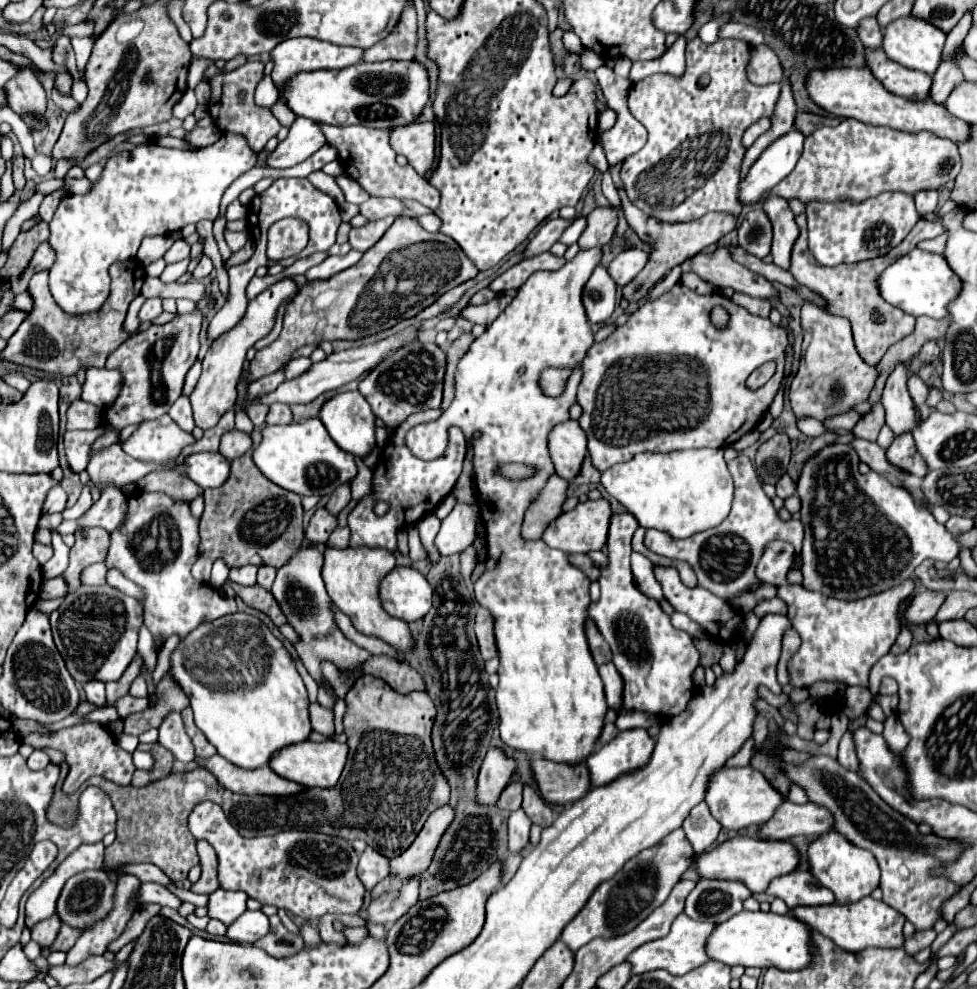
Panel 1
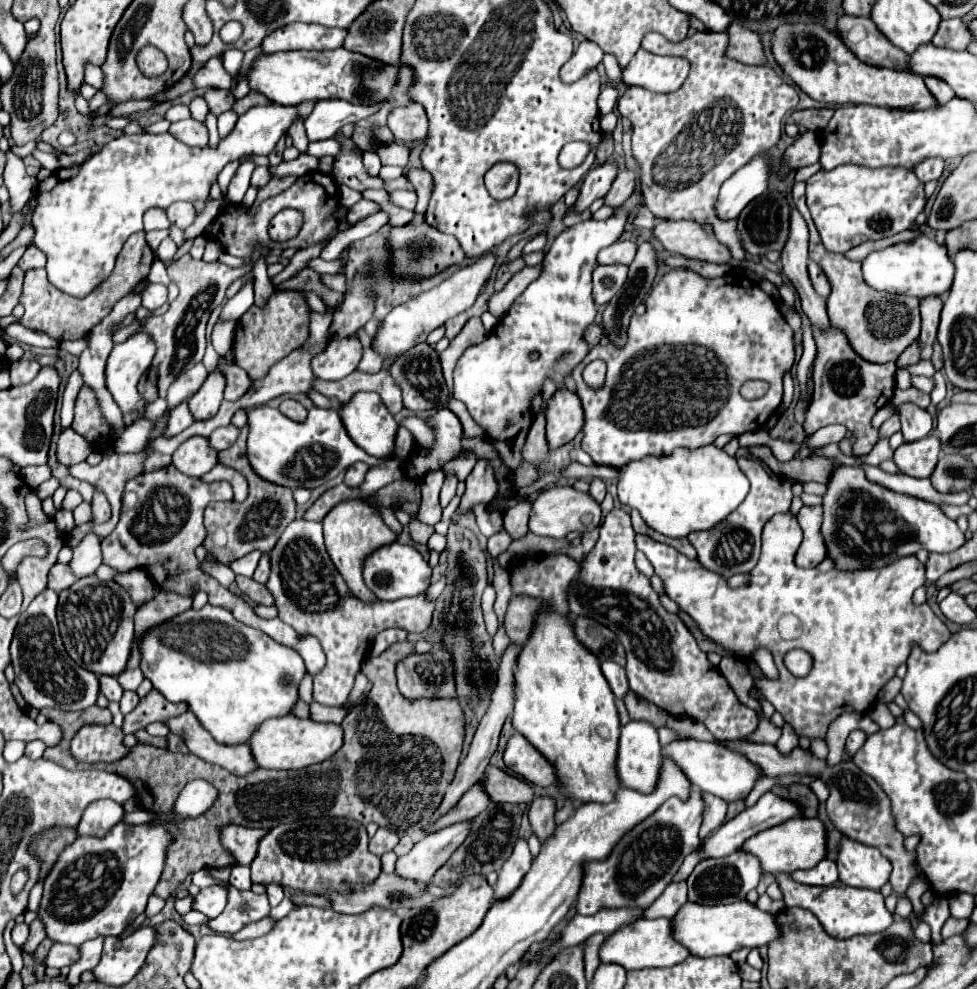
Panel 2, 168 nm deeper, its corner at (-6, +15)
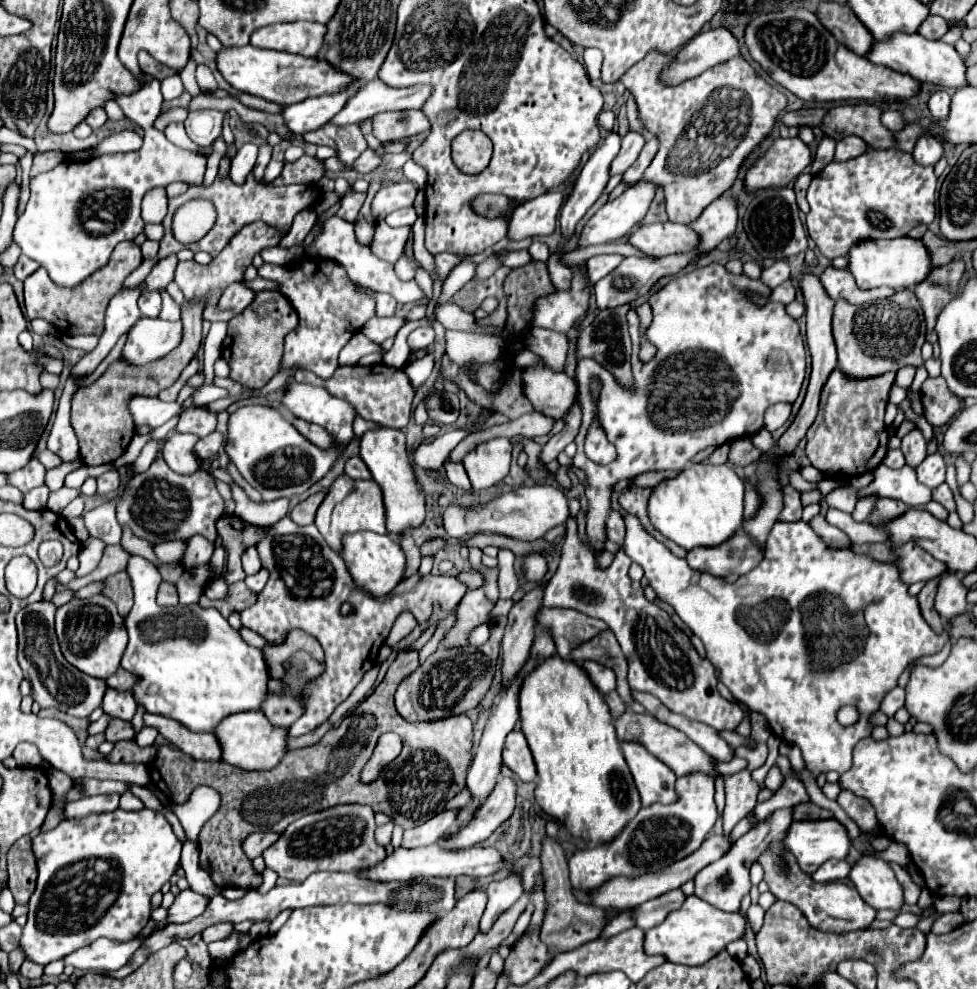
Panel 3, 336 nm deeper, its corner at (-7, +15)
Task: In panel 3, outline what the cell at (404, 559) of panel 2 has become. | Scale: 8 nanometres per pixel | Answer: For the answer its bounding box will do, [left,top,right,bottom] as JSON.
[339,532,405,596]

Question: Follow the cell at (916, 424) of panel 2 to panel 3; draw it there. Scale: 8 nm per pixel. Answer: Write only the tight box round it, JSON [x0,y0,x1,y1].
[901,430,927,468]

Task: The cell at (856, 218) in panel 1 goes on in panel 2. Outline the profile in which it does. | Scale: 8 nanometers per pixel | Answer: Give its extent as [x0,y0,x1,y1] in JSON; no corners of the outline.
[806,164,926,252]

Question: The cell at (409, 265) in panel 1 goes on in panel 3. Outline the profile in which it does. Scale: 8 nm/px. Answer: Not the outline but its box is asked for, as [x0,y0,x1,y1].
[225,290,299,388]

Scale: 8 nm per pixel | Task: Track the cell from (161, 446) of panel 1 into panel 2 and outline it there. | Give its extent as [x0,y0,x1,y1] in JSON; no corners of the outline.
[114,420,156,452]

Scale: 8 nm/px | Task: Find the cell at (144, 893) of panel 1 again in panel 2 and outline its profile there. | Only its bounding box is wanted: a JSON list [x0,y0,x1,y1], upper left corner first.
[38,822,172,946]

